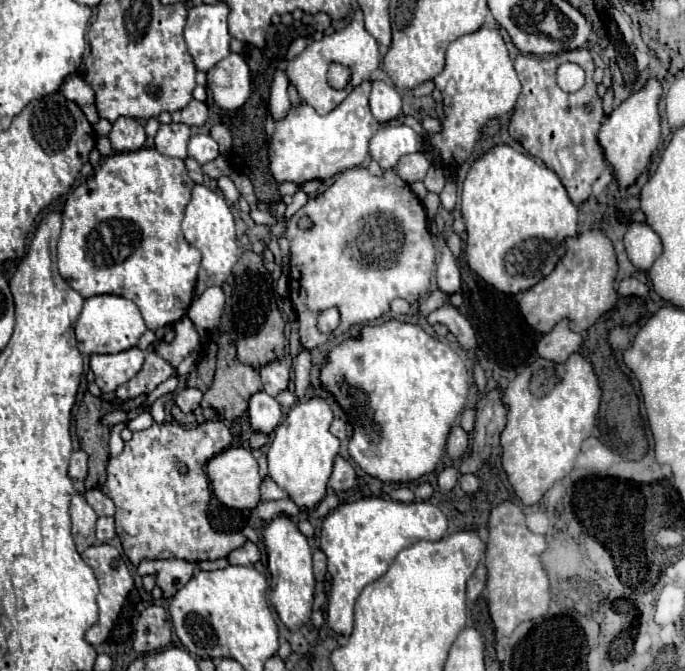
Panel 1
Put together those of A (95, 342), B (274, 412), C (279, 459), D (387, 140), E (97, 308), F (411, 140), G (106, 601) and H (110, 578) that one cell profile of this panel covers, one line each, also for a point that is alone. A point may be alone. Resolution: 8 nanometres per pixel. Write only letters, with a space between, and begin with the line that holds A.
A E
B
C
D F
G H

